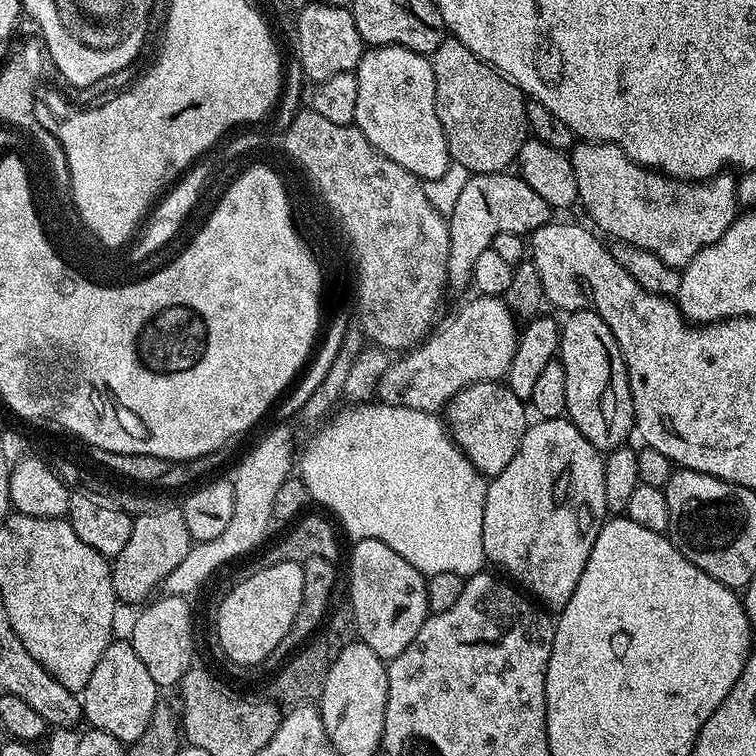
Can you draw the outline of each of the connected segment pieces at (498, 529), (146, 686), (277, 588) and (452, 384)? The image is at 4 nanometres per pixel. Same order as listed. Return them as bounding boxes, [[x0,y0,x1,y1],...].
[[482,418,609,610],[82,639,158,746],[218,562,302,666],[375,294,518,414]]

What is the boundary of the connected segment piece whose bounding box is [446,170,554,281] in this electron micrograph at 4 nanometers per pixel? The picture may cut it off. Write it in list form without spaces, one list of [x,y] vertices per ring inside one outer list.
[[[508,170],[478,172],[469,175],[454,210],[447,213],[446,219],[450,234],[449,275],[453,281],[467,281],[474,270],[474,262],[478,262],[478,254],[491,249],[494,234],[531,234],[543,224],[553,223],[554,209],[550,202],[546,202],[546,198],[539,196],[531,186],[526,186],[526,182],[519,174],[513,174]]]

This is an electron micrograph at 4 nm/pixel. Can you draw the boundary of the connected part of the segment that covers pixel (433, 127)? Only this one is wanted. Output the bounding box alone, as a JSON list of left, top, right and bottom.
[354,44,450,180]

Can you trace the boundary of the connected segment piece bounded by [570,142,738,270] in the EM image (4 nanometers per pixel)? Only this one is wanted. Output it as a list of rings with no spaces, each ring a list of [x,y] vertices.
[[[576,142],[570,155],[574,182],[578,182],[576,199],[579,207],[588,211],[591,223],[605,237],[617,236],[617,241],[645,248],[666,266],[684,269],[694,254],[718,242],[736,221],[738,180],[735,175],[711,176],[707,182],[674,180],[663,172],[640,167],[616,144]]]

